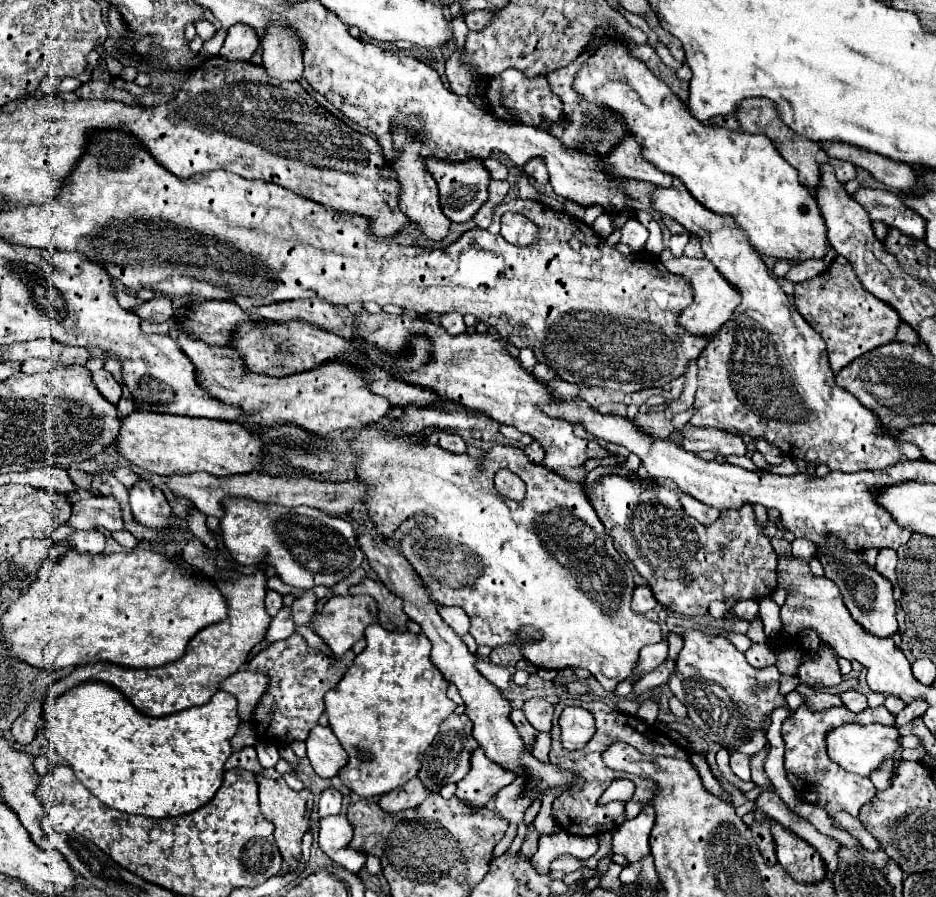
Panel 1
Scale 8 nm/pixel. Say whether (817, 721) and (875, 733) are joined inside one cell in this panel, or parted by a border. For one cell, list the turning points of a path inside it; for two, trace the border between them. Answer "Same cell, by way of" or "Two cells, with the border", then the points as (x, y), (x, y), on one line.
Two cells, with the border (827, 752), (825, 734), (828, 734), (833, 728), (837, 728), (841, 724), (857, 723), (867, 725), (881, 723), (885, 726), (896, 726)

